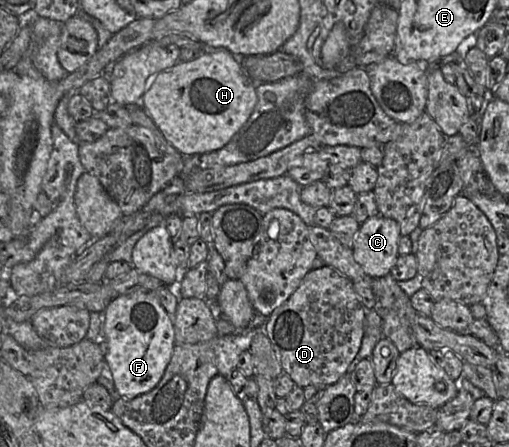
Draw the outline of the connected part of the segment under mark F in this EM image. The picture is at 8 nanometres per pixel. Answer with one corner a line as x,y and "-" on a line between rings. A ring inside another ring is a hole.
147,291
134,292
112,299
105,308
104,315
103,335
106,340
104,360
111,373
117,395
132,400
148,393
161,380
173,353
175,346
173,316
170,316
156,297

